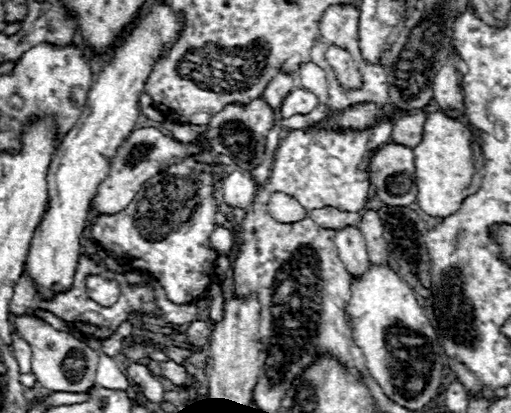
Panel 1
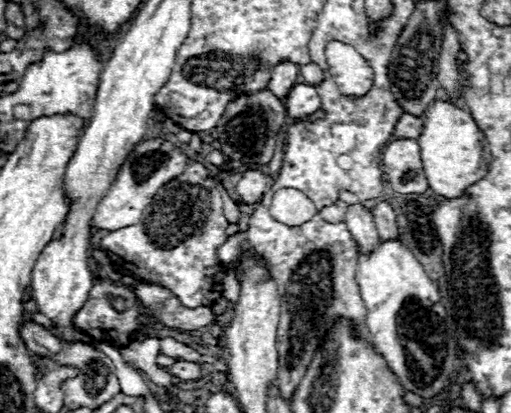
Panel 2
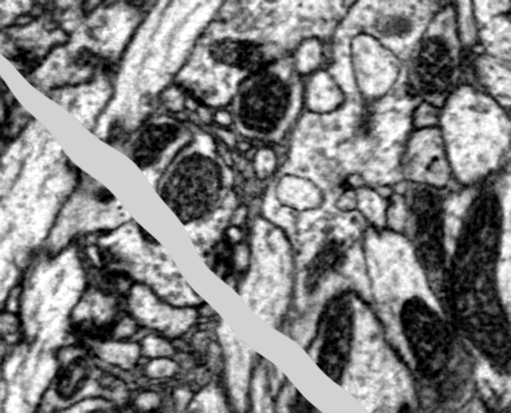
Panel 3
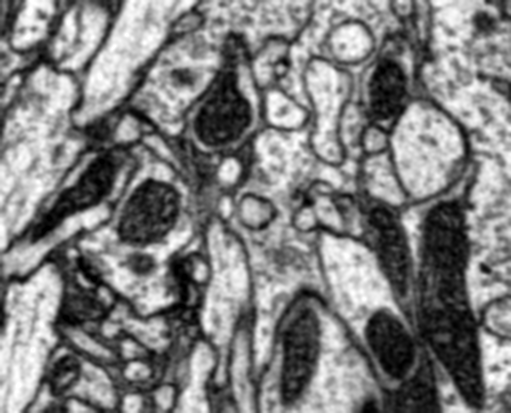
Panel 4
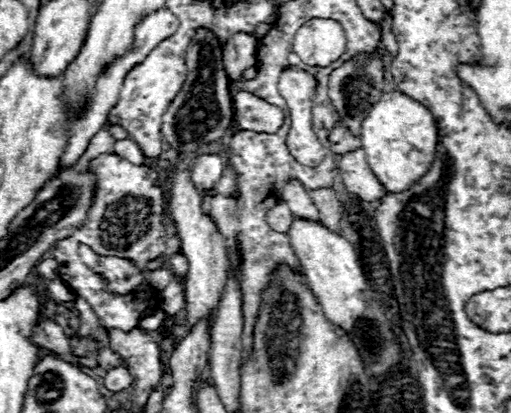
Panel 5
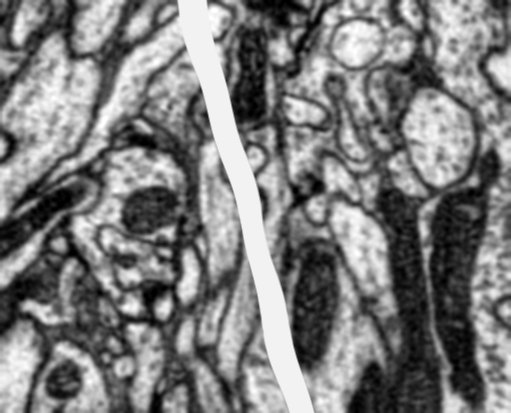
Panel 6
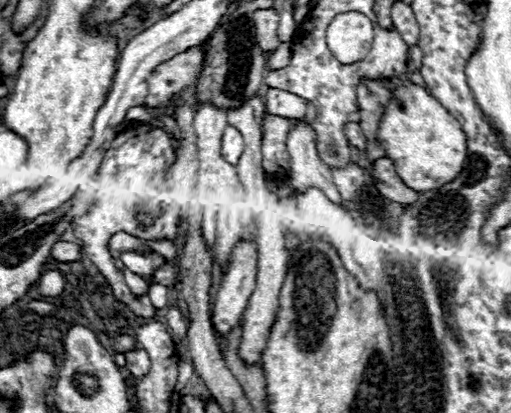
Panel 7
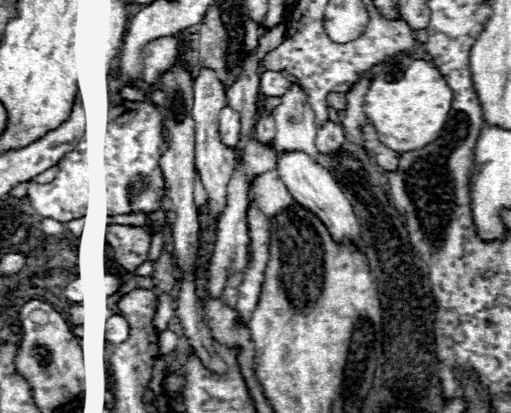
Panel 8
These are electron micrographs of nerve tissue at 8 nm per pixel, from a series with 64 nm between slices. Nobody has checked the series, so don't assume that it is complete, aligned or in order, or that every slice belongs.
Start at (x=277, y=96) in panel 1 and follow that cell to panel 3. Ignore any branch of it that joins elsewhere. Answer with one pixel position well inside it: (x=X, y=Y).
(x=308, y=53)

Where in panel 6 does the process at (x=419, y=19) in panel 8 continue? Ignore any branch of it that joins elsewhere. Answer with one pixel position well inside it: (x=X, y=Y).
(x=408, y=7)

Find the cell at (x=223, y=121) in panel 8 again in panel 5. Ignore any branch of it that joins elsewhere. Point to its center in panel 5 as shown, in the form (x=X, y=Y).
(x=208, y=169)

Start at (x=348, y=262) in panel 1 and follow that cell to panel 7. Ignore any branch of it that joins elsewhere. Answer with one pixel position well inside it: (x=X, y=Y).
(x=308, y=169)

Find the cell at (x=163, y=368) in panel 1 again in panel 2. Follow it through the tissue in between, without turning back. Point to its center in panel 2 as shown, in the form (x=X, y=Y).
(x=183, y=370)

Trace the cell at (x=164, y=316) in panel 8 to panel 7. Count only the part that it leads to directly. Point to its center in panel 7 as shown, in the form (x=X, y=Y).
(x=176, y=321)

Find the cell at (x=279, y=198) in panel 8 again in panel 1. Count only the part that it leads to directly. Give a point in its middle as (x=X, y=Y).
(x=332, y=218)

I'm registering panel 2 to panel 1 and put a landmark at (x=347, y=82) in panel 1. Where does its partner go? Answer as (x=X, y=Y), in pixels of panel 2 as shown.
(x=350, y=77)

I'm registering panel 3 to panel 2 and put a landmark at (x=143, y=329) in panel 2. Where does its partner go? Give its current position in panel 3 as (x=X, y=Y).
(x=128, y=328)

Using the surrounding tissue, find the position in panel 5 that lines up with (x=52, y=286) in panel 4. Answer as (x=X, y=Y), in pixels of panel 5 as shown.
(x=32, y=300)

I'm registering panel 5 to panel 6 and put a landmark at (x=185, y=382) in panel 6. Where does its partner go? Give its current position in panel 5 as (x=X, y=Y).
(x=184, y=389)

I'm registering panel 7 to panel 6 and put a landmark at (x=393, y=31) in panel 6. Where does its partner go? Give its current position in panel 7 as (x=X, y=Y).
(x=383, y=29)

